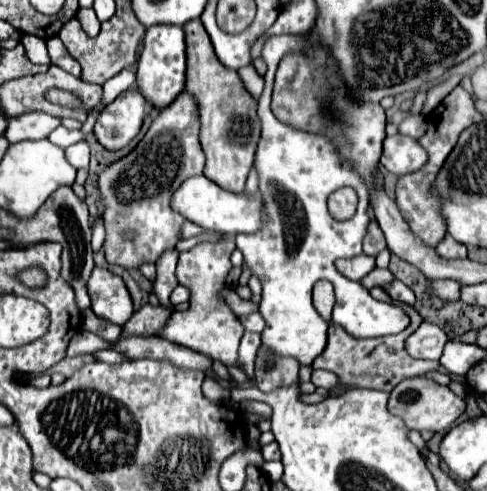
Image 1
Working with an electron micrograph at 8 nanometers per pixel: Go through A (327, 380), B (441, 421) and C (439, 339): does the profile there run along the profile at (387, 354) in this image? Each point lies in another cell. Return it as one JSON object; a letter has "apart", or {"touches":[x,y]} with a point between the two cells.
{"A":{"touches":[330,371]},"B":{"touches":[406,378]},"C":{"touches":[412,356]}}

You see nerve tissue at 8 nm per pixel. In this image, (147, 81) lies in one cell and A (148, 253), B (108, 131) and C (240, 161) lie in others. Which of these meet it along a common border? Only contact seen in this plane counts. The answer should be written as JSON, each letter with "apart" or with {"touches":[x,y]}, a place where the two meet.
{"A":{"touches":[173,100]},"B":{"touches":[143,95]},"C":{"touches":[186,57]}}

